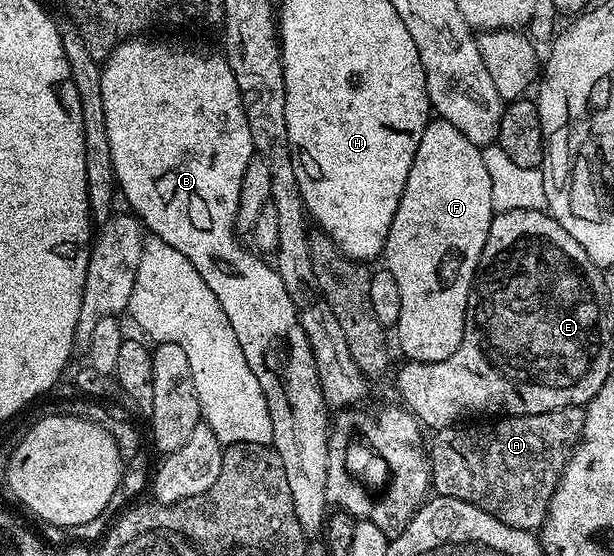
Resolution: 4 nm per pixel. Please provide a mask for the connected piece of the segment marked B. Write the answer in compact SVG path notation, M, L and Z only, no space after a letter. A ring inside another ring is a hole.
M128 37L116 45L108 54L101 67L101 100L104 106L105 127L108 130L109 153L112 154L112 169L115 171L115 182L121 195L127 198L132 212L139 223L150 234L161 237L177 253L185 253L189 261L201 273L205 285L213 289L213 297L225 309L225 317L229 317L229 325L233 325L233 333L237 333L237 345L241 345L241 353L245 353L245 361L249 361L249 369L253 369L253 377L257 377L257 385L261 385L261 393L265 393L265 401L269 405L269 417L273 421L273 437L270 446L274 447L277 457L281 457L281 465L285 465L285 481L289 481L289 497L293 497L293 513L297 513L297 521L301 525L304 536L311 537L324 530L329 518L329 408L323 400L321 385L317 377L317 365L313 361L313 353L309 349L309 341L305 337L305 329L299 324L299 314L295 312L289 293L285 293L285 285L276 273L274 266L266 258L260 257L254 250L246 246L239 247L235 240L237 228L235 218L241 197L241 181L245 177L245 169L251 156L256 154L253 137L249 137L249 121L245 117L243 95L239 92L237 77L233 77L233 69L229 65L226 54L222 50L210 51L207 47L190 47L187 43L166 43L163 39L143 39L144 37Z

